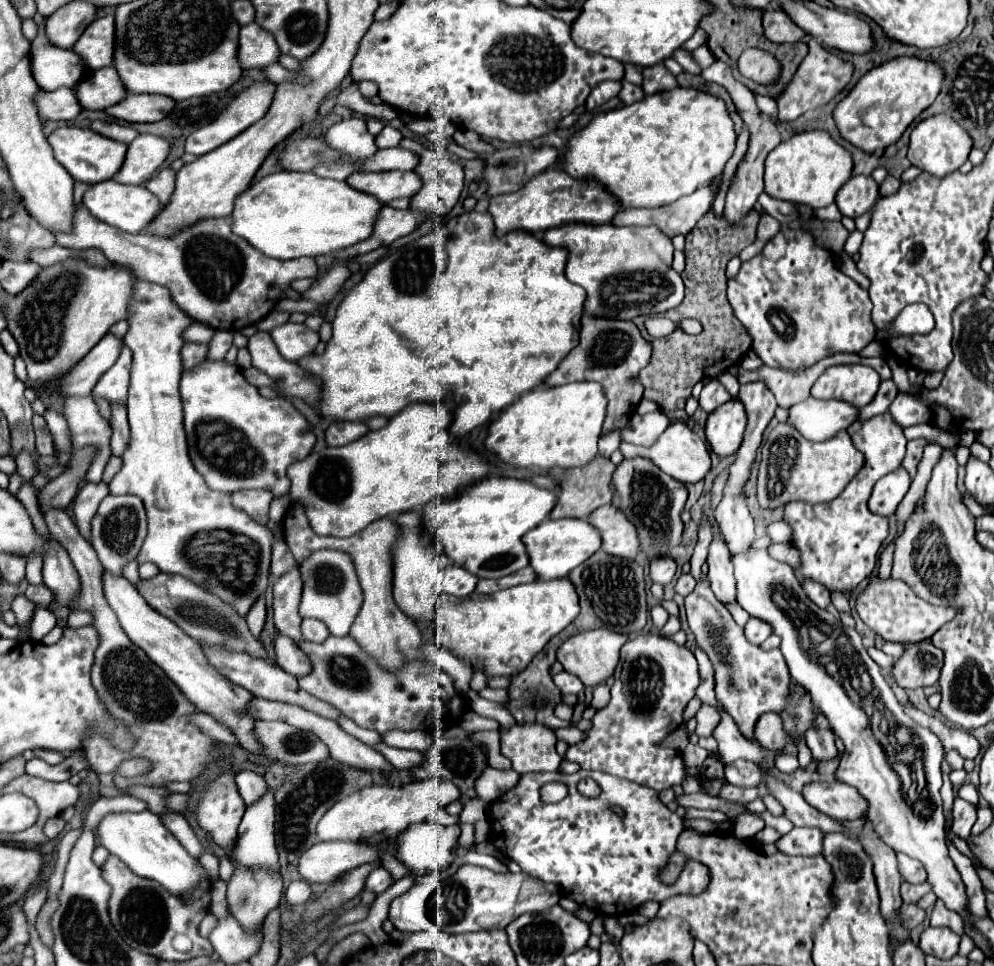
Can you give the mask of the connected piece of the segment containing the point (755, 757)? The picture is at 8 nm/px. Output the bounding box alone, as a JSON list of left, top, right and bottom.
[713,714,781,768]

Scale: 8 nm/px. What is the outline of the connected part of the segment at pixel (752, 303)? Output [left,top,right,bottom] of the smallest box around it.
[727,208,875,372]

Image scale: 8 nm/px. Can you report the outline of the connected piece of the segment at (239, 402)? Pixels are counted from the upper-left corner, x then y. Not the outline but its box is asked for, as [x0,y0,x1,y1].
[181,360,315,498]

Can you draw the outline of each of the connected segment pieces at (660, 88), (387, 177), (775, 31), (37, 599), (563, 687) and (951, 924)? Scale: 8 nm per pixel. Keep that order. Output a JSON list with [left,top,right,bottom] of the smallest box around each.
[[643,66,677,94],[345,172,421,204],[763,8,803,44],[25,584,55,604],[553,672,585,694],[929,900,963,934]]

